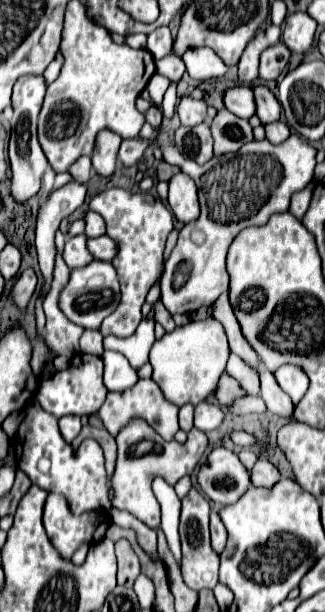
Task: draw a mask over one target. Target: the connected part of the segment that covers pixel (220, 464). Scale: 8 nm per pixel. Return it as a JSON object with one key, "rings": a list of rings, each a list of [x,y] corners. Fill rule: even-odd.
{"rings":[[[215,448],[197,478],[207,498],[221,506],[235,504],[235,500],[251,488],[249,470],[239,462],[237,454],[227,448]]]}

